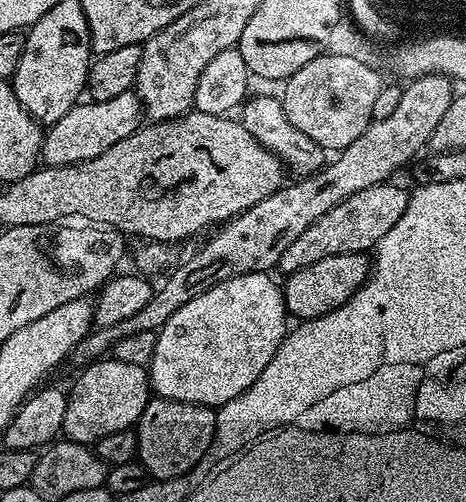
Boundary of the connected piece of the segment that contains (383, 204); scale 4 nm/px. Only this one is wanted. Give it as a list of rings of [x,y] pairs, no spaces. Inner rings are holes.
[[[385,183],[366,187],[366,191],[354,191],[350,199],[342,199],[338,207],[330,207],[318,223],[310,223],[290,247],[286,247],[278,266],[281,274],[287,275],[302,267],[310,267],[310,263],[318,263],[318,259],[327,259],[330,255],[346,255],[347,253],[367,254],[375,250],[376,245],[402,219],[402,211],[408,206],[409,190],[399,189],[396,183]]]

